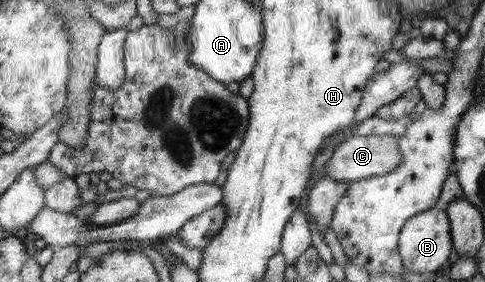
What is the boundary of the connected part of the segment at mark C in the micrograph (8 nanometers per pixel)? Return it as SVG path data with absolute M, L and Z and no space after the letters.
M391 134L353 135L339 143L333 156L326 162L327 176L337 182L355 182L387 174L401 163L401 152L397 148L397 136Z

